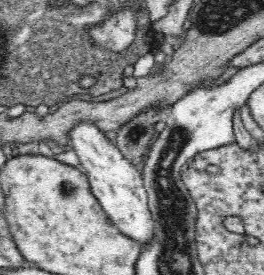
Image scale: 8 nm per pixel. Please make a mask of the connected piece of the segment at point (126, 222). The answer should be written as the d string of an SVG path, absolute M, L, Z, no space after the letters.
M88 119L77 121L69 129L69 145L79 157L79 167L88 177L92 194L99 200L114 226L135 242L147 243L153 239L153 220L147 206L147 192L136 166Z

